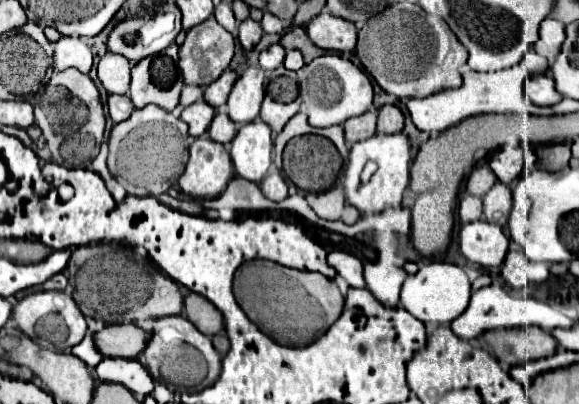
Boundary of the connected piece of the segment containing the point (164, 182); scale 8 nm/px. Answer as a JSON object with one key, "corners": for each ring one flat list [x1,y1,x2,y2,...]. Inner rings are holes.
{"corners":[[148,105,144,109,136,109,130,119,114,125,110,133,108,169,112,177,136,197,160,197,166,193,178,183,184,165,188,163,188,139,180,133,180,129,186,129,186,123,160,107],[160,137,164,139,160,141]]}

